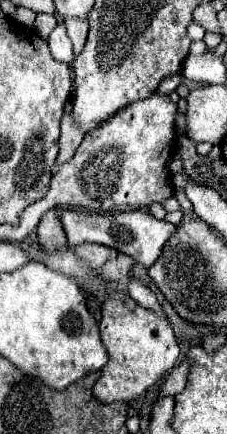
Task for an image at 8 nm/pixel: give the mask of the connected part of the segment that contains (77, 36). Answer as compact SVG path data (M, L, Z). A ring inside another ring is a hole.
M65 17L65 27L67 27L67 33L73 41L73 49L75 49L75 55L79 55L79 51L83 49L85 41L87 41L87 21L83 19L77 19L77 17Z

